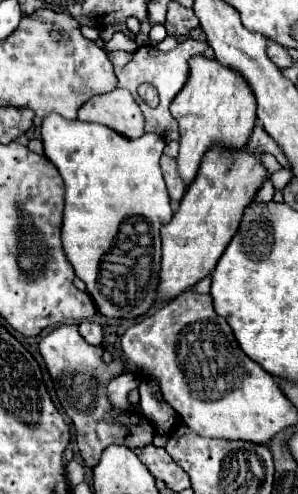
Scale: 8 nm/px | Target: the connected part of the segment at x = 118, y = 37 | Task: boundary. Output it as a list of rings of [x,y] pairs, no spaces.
[[[116,32],[112,36],[110,42],[106,42],[106,50],[124,50],[124,52],[134,52],[138,48],[138,44],[128,38],[124,32]]]

